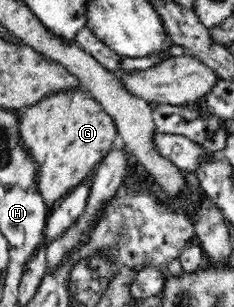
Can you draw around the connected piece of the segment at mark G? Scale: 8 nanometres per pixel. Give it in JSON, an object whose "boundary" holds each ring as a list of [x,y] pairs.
{"boundary":[[[84,88],[50,94],[36,105],[27,107],[19,119],[19,134],[21,146],[37,163],[37,188],[49,211],[86,177],[93,176],[103,157],[112,150],[114,140],[119,139],[115,121]]]}

